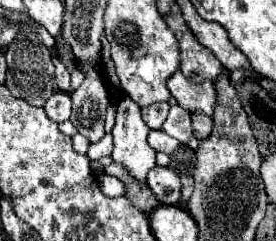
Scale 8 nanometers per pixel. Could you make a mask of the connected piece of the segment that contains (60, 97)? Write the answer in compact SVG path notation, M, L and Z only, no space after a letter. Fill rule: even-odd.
M55 91L45 103L45 113L49 115L49 119L57 123L69 119L71 117L71 95L63 91Z

